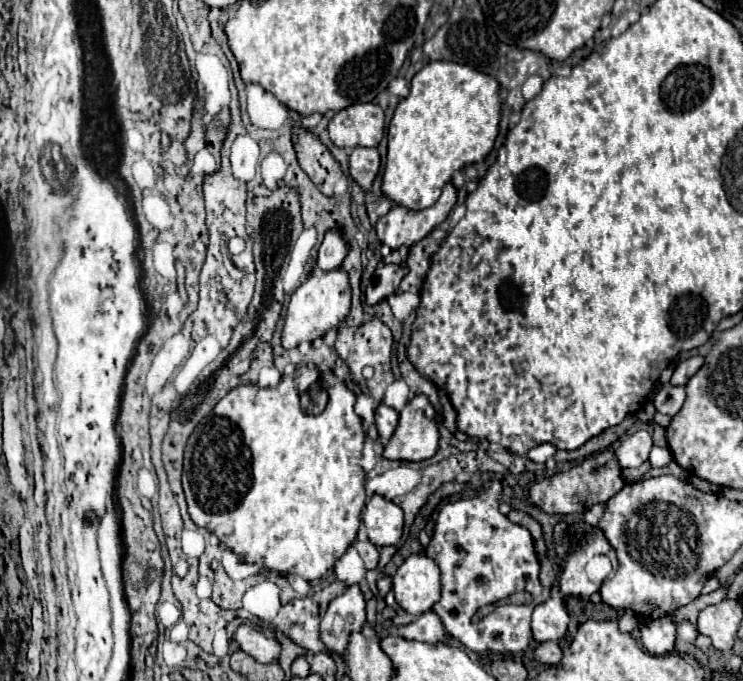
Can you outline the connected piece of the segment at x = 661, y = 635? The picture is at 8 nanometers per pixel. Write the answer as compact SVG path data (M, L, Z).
M658 618L642 624L642 644L650 654L662 656L674 652L676 624L670 618Z

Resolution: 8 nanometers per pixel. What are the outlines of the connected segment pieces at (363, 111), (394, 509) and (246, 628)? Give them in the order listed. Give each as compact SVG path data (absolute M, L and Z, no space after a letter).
M370 102L348 106L334 114L328 132L338 148L374 148L384 136L384 110Z
M374 494L362 512L362 522L368 528L368 538L376 546L398 544L404 528L402 508L378 494Z
M240 624L234 640L240 644L240 650L254 656L258 662L274 662L280 656L280 642L272 636L266 636L262 630L252 628L250 624Z

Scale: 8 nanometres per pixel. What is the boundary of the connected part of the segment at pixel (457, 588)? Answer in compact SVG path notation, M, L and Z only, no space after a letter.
M486 482L480 496L446 504L438 514L432 540L426 546L426 556L442 570L442 598L432 610L440 616L448 634L474 652L484 652L486 648L486 640L472 640L470 636L472 618L482 606L524 590L532 594L534 604L542 604L550 598L550 590L538 580L540 564L532 536L498 510L500 492L500 482Z

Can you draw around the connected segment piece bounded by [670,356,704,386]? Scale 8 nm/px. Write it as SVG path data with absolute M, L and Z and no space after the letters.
M692 356L692 358L682 360L682 362L676 366L670 384L672 384L672 386L684 386L684 384L702 368L702 364L704 364L704 358L702 358L702 356Z

